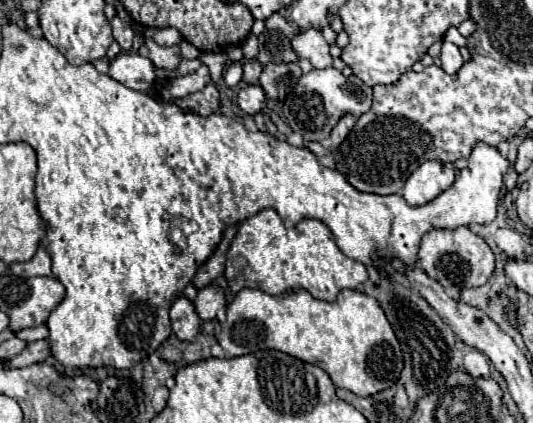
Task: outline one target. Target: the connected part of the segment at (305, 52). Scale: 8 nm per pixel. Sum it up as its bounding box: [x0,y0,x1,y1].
[291,28,331,68]

